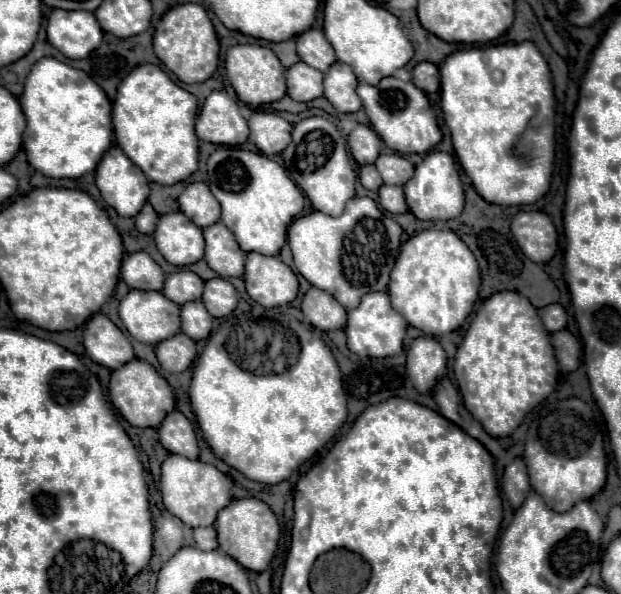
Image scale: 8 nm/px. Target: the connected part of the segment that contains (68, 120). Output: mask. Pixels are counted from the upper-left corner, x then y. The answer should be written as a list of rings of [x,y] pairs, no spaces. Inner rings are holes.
[[[56,58],[38,60],[26,82],[24,92],[20,96],[20,106],[26,116],[24,130],[24,150],[28,156],[28,164],[44,176],[50,178],[80,178],[92,172],[102,158],[102,154],[112,146],[112,104],[104,90],[82,70],[76,70]]]

